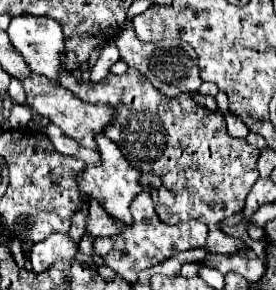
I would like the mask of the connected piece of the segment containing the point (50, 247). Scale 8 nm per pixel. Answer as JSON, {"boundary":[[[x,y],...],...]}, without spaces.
{"boundary":[[[50,234],[46,240],[36,242],[32,246],[32,270],[42,272],[50,264],[56,262],[56,258],[74,258],[78,252],[78,244],[68,238],[68,234]]]}

